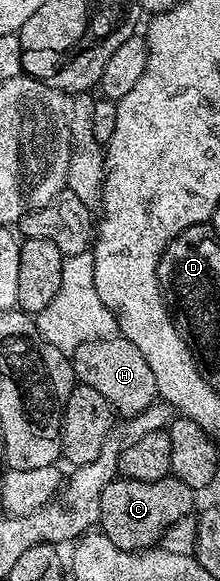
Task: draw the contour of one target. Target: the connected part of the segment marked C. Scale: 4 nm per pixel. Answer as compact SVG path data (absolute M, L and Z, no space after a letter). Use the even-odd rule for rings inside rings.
M119 476L108 484L105 492L101 492L97 526L102 534L113 540L113 544L117 544L117 548L139 552L154 547L170 526L188 517L196 509L195 498L196 491L174 476L161 480L133 480Z

